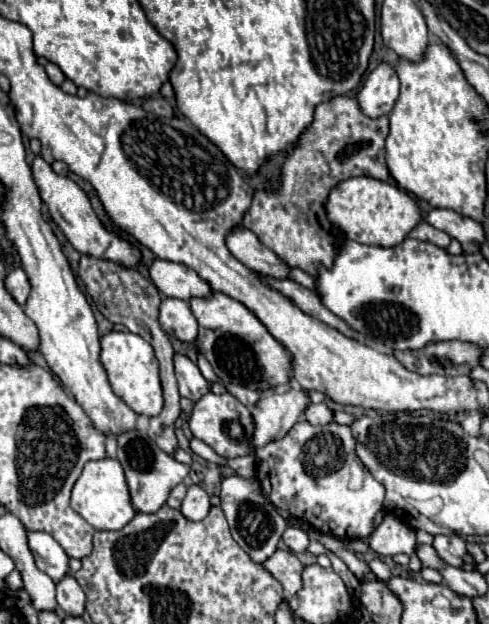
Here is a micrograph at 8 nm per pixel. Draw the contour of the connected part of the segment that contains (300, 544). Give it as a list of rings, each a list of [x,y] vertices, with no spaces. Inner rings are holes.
[[[289,526],[283,534],[283,542],[289,546],[289,550],[293,550],[295,554],[299,552],[305,552],[307,546],[309,546],[309,536],[305,530],[301,528],[295,528],[295,526]]]

